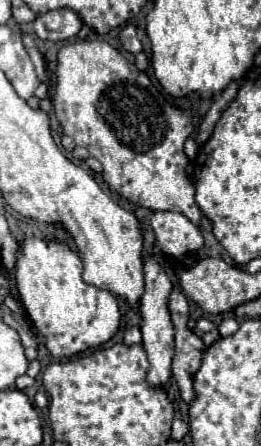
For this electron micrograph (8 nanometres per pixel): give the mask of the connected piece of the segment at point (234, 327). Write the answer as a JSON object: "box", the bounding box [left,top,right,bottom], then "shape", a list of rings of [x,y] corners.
{"box":[219,316,239,336],"shape":[[[227,316],[221,324],[219,324],[219,334],[221,336],[231,336],[239,330],[239,322],[233,318],[233,316]]]}

